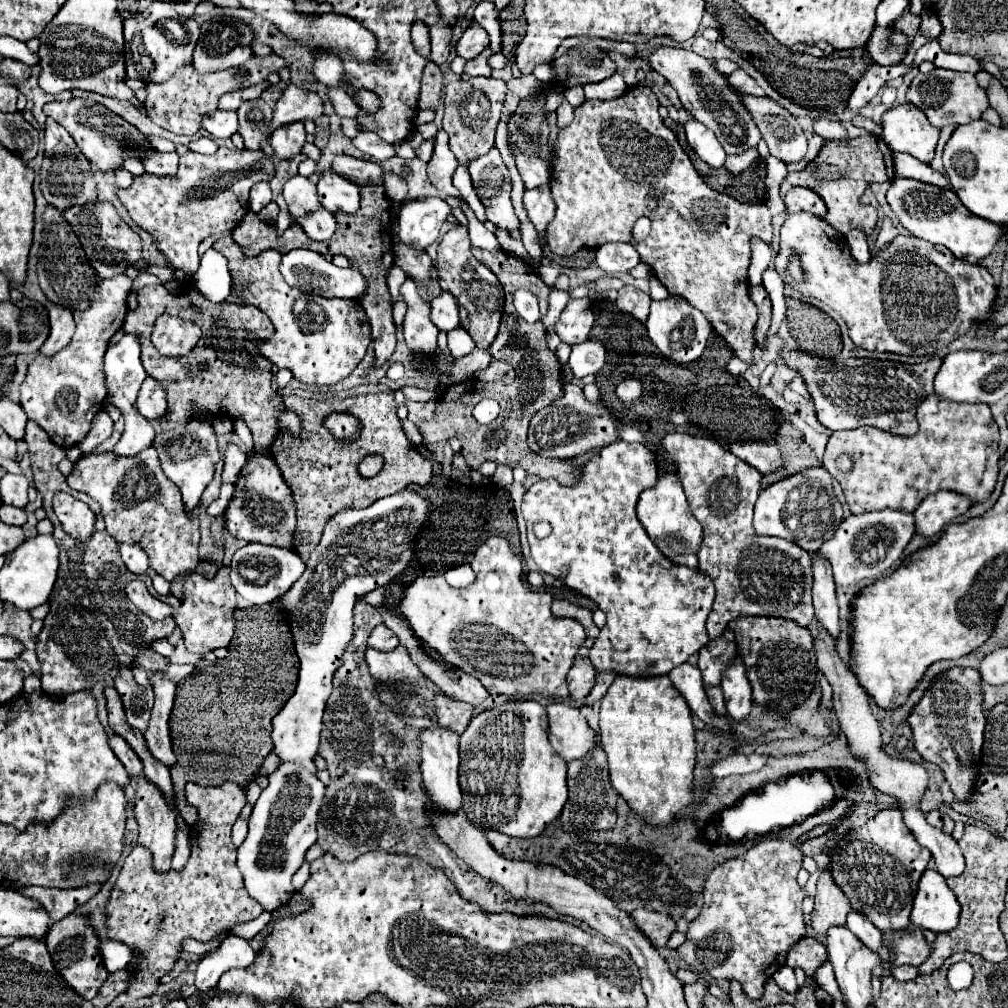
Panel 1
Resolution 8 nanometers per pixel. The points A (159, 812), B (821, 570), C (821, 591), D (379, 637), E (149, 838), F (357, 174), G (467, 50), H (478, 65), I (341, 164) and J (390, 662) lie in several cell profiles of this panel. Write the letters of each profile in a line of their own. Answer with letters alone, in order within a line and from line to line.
A E
B C
D
F I
G
H
J

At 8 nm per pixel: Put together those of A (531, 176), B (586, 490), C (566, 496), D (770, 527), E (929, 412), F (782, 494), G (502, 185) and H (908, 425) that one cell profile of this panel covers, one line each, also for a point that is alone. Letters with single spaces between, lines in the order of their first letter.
A
B C
D F
E
G
H

